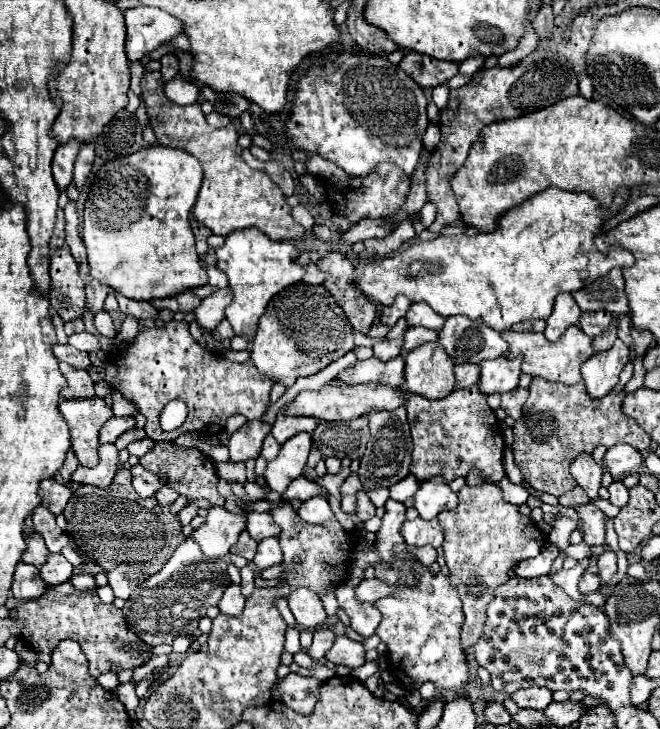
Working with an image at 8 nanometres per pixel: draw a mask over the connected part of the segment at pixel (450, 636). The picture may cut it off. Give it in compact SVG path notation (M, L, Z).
M389 499L385 503L385 509L387 513L377 533L375 547L379 555L391 563L391 569L375 567L375 571L377 571L377 577L387 581L389 585L403 581L403 585L395 591L395 595L389 595L375 603L375 607L383 615L375 633L389 647L387 651L389 671L409 691L417 689L425 681L431 681L439 691L461 691L469 679L469 667L459 643L461 625L463 625L463 609L461 609L461 601L457 599L457 589L451 587L449 579L443 573L431 575L427 567L421 565L419 561L393 559L391 549L403 543L403 537L399 531L405 521L405 505Z

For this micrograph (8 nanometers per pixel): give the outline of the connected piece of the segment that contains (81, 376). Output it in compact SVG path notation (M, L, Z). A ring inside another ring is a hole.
M61 363L61 373L67 379L67 389L61 391L63 399L91 399L95 397L93 391L93 381L87 371L83 369L73 369L67 363Z

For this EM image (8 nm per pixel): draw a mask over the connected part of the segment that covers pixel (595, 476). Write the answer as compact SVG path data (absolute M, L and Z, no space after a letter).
M583 453L581 457L577 457L573 463L571 463L571 475L575 477L577 485L585 489L589 501L595 501L599 495L599 487L601 487L601 477L603 477L603 471L601 467L593 461L591 455Z

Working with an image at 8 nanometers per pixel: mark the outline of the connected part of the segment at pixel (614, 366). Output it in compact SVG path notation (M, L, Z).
M617 339L615 345L605 353L597 353L589 361L585 361L581 373L587 393L595 399L605 397L617 385L619 373L623 371L627 361L629 361L629 349L621 339Z

